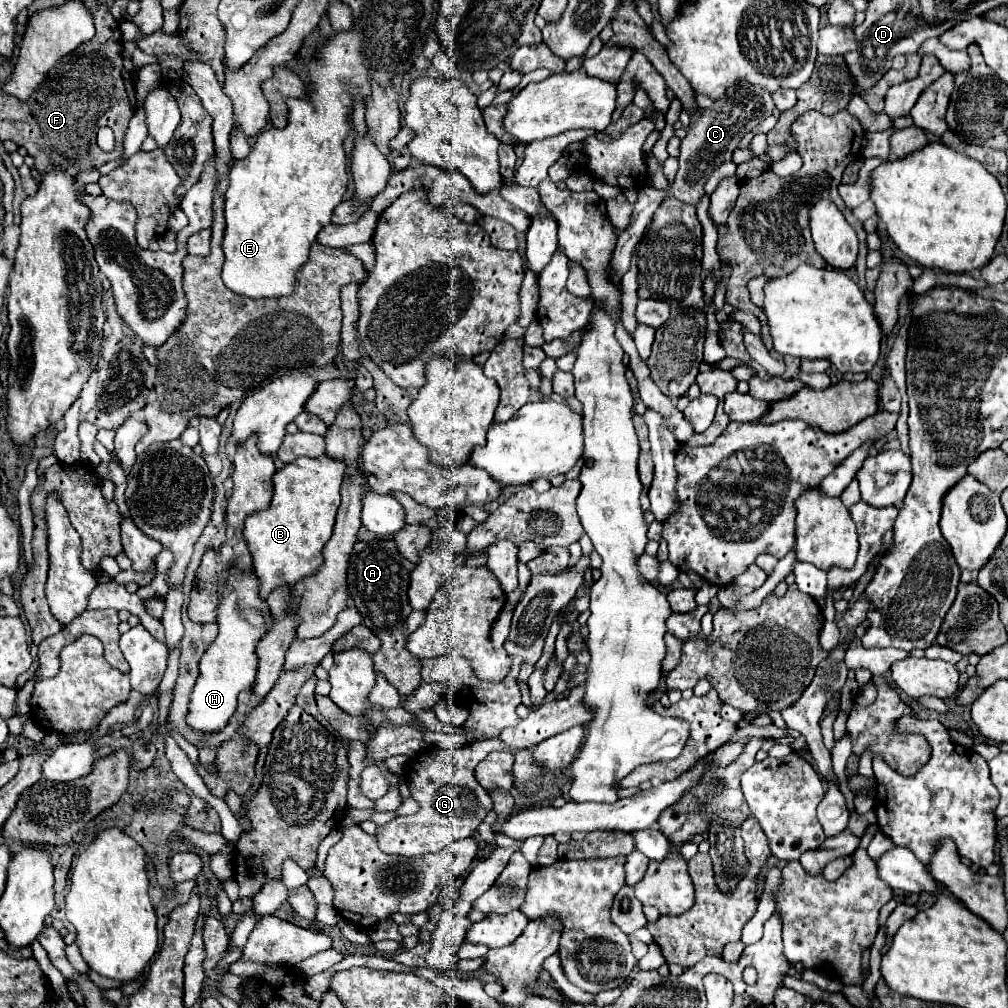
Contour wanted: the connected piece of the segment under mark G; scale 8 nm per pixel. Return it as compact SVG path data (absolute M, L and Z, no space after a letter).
M499 738L477 740L457 750L428 750L410 759L409 786L419 810L411 816L395 816L389 824L377 828L379 848L385 854L417 858L429 852L441 852L447 844L477 836L485 814L493 808L489 792L475 780L475 766L493 750L509 750Z

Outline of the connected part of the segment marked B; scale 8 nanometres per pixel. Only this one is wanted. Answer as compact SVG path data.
M301 456L285 464L273 476L273 498L267 510L259 510L245 520L245 540L253 556L253 568L261 578L261 594L269 596L277 586L297 584L313 576L325 562L323 546L333 536L335 514L341 504L341 480L345 464L329 456Z

